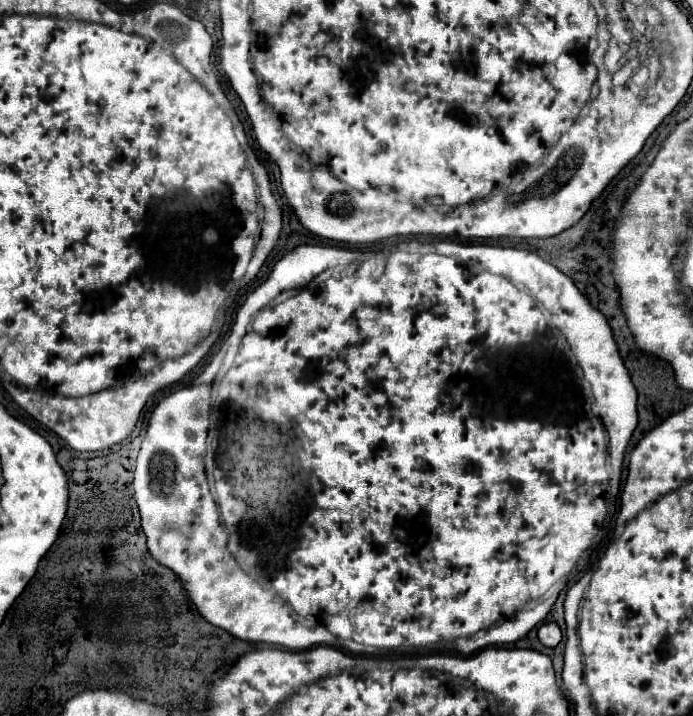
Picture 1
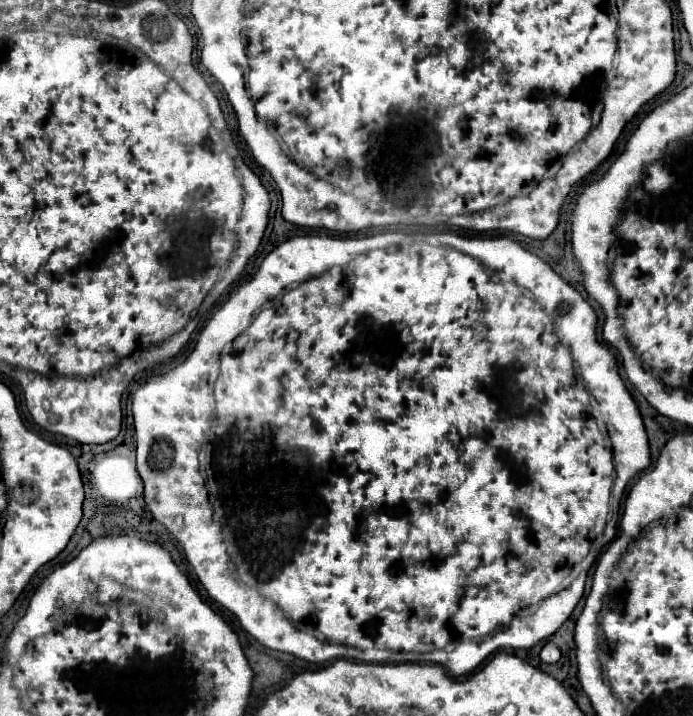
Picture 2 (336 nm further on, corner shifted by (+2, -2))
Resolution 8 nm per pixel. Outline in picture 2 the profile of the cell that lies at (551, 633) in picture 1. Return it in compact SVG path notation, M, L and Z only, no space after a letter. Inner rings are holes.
M546 642L546 646L544 646L542 652L540 652L540 658L542 658L542 662L554 664L554 662L560 658L560 650L558 650L558 646L556 646L554 642Z

